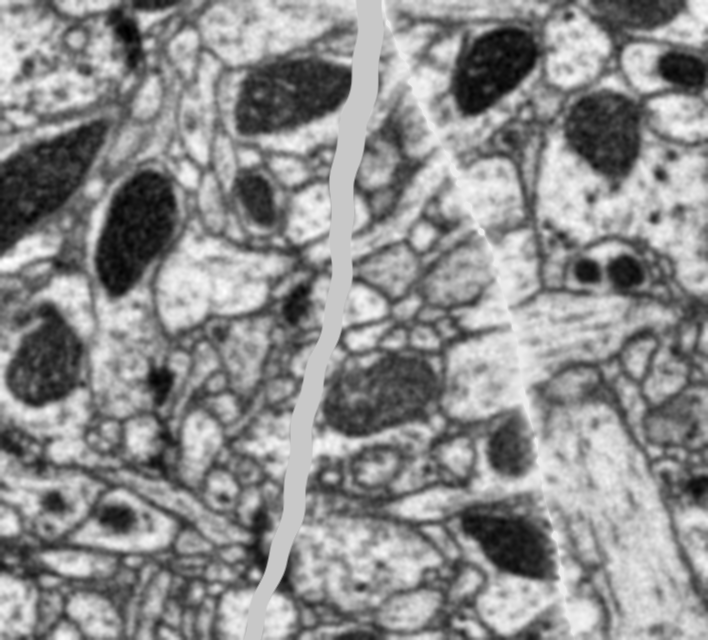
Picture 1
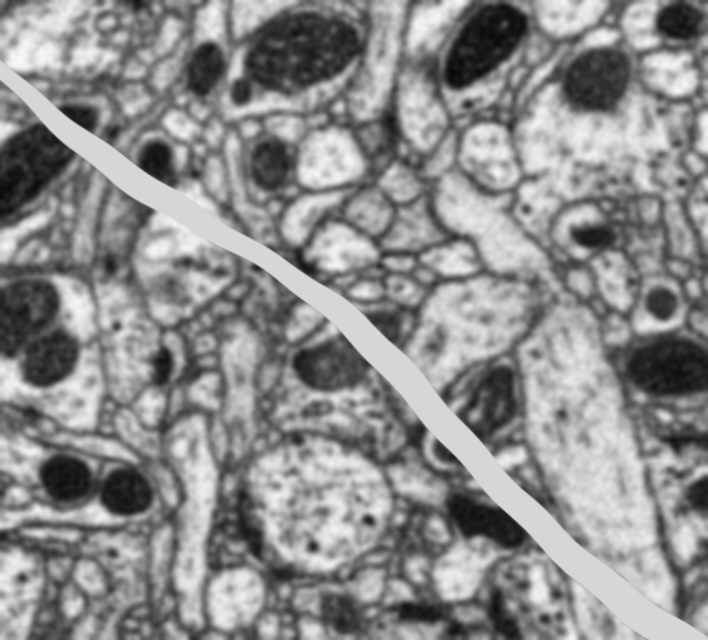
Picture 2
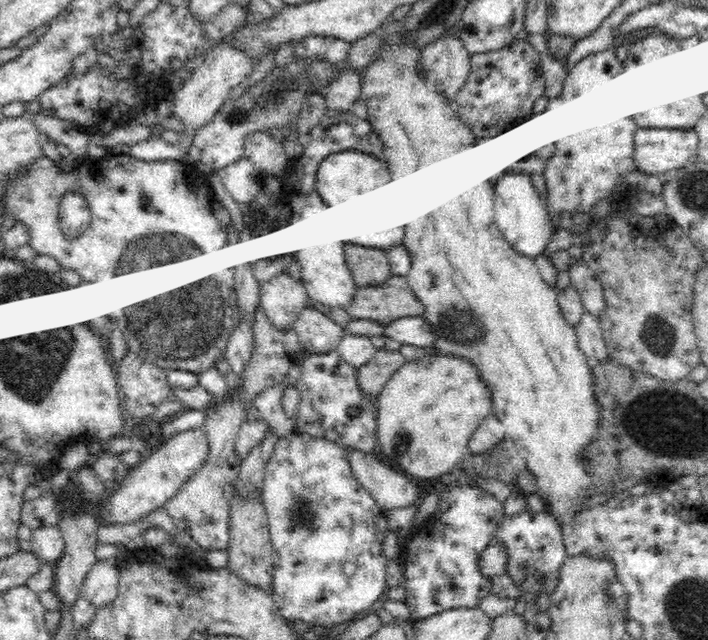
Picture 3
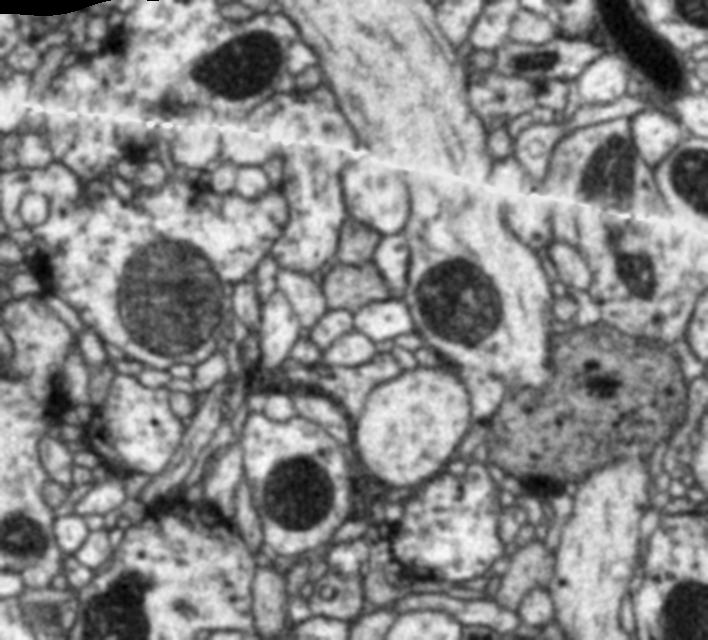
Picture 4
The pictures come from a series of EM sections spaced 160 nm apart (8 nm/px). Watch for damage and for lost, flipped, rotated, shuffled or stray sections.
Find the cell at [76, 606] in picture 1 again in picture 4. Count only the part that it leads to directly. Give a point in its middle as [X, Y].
[96, 549]

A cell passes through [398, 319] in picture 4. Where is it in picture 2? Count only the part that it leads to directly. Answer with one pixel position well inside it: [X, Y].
[457, 258]

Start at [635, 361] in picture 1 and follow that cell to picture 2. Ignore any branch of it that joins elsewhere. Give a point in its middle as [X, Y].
[618, 281]

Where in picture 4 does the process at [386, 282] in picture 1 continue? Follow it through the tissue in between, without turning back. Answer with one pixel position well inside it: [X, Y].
[359, 242]

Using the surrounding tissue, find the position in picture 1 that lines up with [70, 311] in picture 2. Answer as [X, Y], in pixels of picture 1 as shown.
[63, 327]

